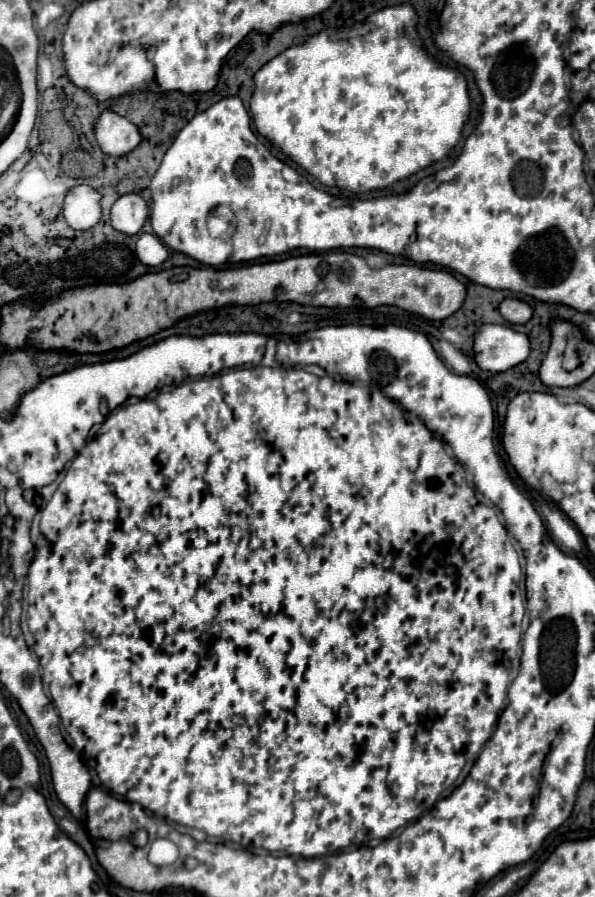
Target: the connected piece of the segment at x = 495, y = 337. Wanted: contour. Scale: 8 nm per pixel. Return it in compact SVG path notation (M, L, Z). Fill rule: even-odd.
M483 325L475 335L475 361L485 371L507 371L529 357L529 337L505 325Z

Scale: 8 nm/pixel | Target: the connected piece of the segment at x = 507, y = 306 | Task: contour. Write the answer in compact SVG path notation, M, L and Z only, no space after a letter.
M513 297L503 299L499 309L501 309L503 319L509 323L527 323L533 317L533 307L527 305L525 301L513 299Z

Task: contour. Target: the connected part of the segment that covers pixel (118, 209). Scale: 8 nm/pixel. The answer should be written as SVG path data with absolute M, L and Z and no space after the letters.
M129 193L119 197L111 207L111 225L125 235L135 235L147 221L147 213L149 209L141 195Z

